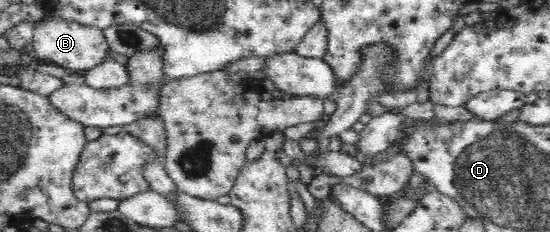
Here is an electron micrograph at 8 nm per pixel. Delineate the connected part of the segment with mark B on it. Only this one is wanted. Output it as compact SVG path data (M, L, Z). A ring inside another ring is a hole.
M50 21L49 23L37 24L34 27L32 39L35 58L47 59L55 65L63 66L70 72L83 73L99 66L113 58L114 53L108 44L103 29L97 27L85 27L77 23L61 23Z

